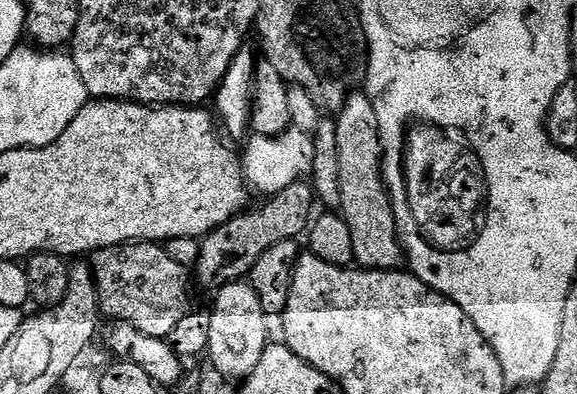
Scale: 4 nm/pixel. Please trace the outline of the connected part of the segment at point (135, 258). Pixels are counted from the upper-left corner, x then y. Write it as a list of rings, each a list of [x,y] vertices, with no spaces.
[[[131,241],[106,247],[93,252],[92,266],[103,316],[132,325],[148,337],[166,339],[191,306],[191,272],[184,265],[176,265],[176,261],[168,257],[165,246]]]

